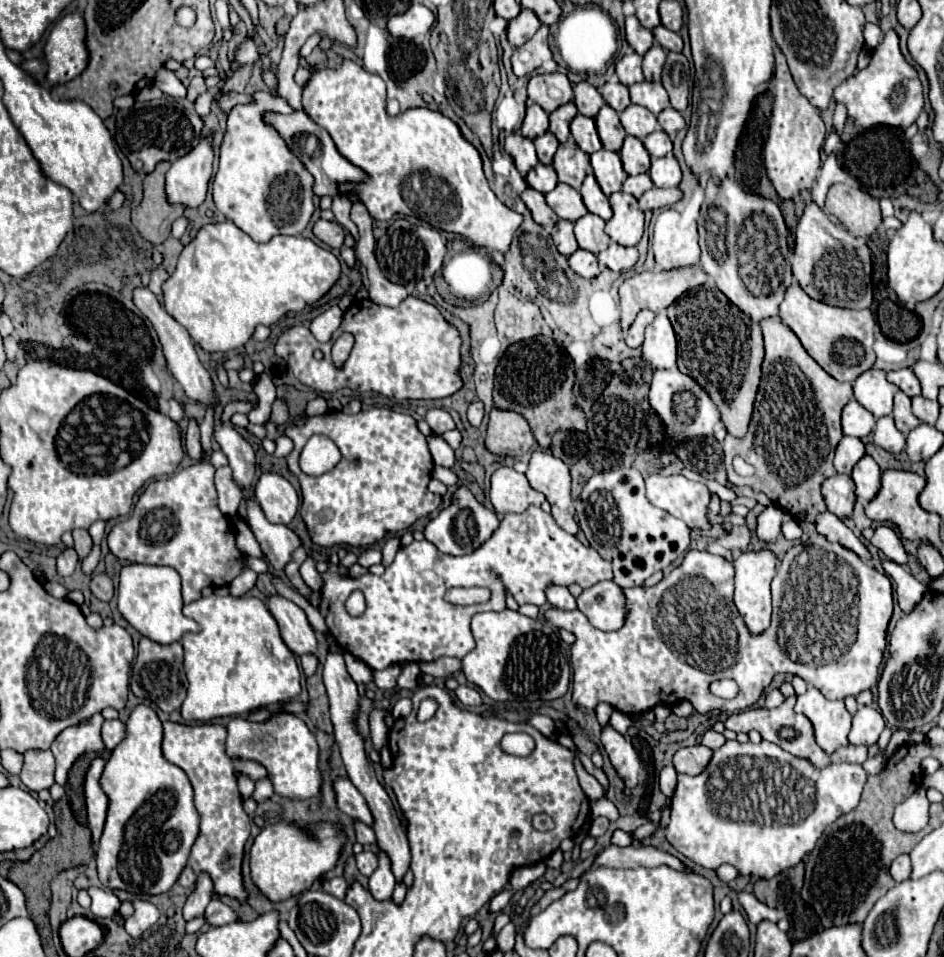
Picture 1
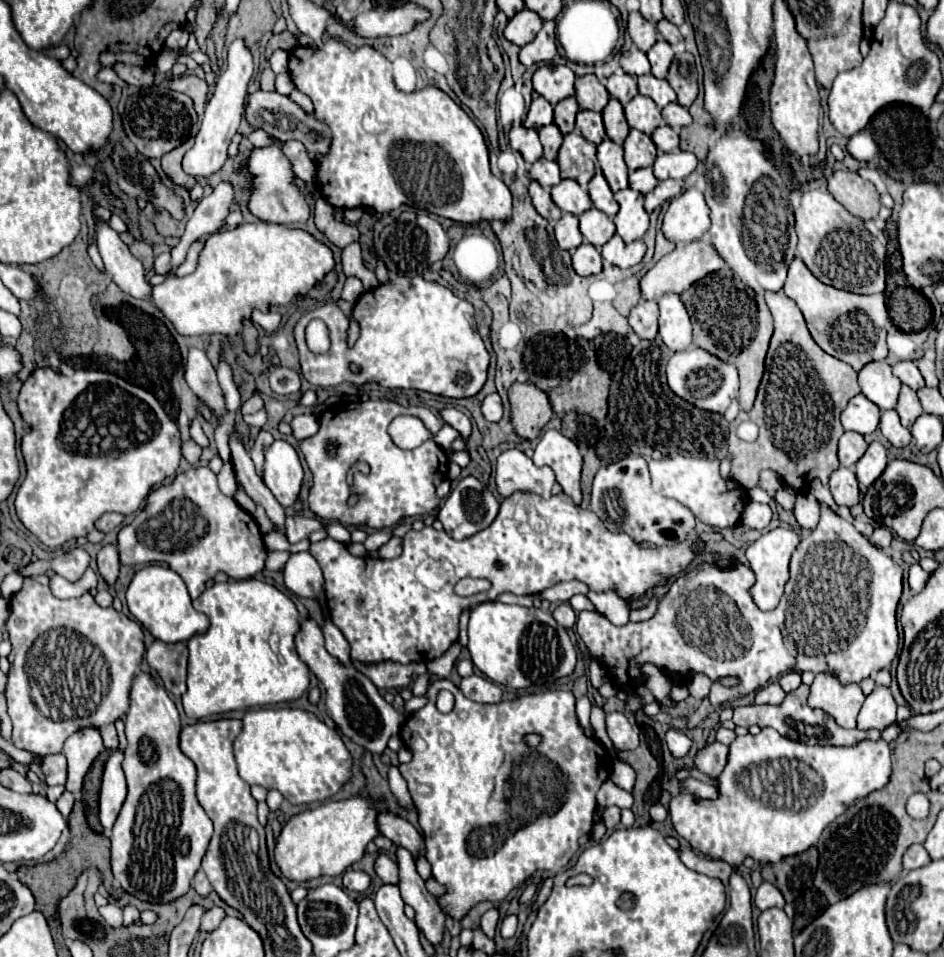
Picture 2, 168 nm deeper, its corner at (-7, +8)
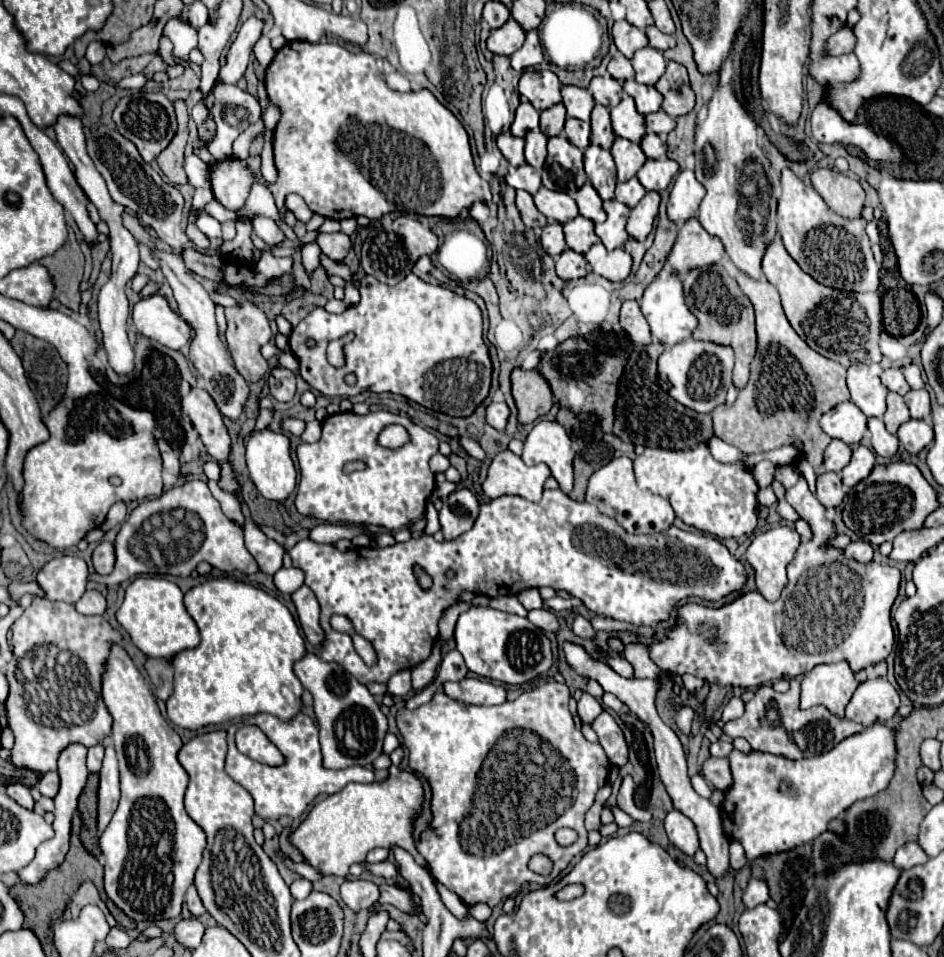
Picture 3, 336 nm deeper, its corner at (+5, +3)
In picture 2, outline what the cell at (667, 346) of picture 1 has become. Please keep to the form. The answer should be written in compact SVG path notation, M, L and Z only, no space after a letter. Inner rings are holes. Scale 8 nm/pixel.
M666 294L658 300L660 306L660 338L672 352L684 352L692 346L692 322L680 302L680 296Z

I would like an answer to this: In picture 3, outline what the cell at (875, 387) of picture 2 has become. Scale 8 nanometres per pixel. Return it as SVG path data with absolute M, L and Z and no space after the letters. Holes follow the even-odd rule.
M856 363L848 367L848 389L852 395L852 403L866 417L882 417L886 411L886 393L888 389L882 385L880 377L866 363Z

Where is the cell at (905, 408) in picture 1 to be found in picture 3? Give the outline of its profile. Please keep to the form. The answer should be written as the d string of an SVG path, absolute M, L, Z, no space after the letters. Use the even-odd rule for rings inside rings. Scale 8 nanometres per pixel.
M888 393L888 409L884 413L884 425L890 433L896 433L896 429L910 419L908 407L898 393Z

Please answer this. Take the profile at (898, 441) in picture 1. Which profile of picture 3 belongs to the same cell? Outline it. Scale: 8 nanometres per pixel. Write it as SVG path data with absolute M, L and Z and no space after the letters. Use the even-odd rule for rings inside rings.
M870 417L868 419L868 429L872 433L872 447L874 447L874 451L880 457L890 459L898 451L898 437L888 433L886 427L884 427L884 421L878 419L878 417Z

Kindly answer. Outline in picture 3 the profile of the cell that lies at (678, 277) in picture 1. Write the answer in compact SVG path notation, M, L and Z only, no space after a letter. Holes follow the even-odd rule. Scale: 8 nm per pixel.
M696 217L688 219L680 231L674 249L670 251L666 263L678 275L692 267L704 267L718 263L724 257L724 245L716 235L710 235Z

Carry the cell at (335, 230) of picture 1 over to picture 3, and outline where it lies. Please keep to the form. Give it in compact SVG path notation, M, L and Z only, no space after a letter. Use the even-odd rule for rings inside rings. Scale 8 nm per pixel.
M322 233L322 235L318 235L316 243L320 245L324 255L328 255L330 259L336 259L336 261L342 261L348 255L348 249L352 247L350 237L346 233Z

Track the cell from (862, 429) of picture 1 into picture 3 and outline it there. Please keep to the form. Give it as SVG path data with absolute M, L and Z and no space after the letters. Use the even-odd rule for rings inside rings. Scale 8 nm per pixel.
M852 401L840 403L830 409L820 419L820 425L830 437L840 439L848 445L858 445L866 433L866 417Z

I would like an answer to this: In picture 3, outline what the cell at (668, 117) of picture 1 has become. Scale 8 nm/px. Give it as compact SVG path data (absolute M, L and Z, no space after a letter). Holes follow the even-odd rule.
M662 109L656 111L656 113L650 113L646 115L646 127L648 131L660 135L660 137L666 137L674 127L676 127L676 121L672 117L668 117Z

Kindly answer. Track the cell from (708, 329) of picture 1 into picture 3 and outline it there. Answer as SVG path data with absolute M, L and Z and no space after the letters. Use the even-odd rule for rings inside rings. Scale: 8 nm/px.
M718 263L708 265L708 267L700 267L700 269L690 269L688 273L682 275L682 281L684 281L684 297L686 297L692 313L700 321L694 331L694 339L732 345L732 349L736 353L734 385L738 389L742 389L748 383L750 363L756 353L756 327L754 327L752 303L742 293L738 283Z

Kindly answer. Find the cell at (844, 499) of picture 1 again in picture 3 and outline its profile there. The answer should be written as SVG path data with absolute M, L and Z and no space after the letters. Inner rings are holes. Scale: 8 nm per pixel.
M822 473L816 481L816 499L824 507L838 507L844 499L842 481L838 473Z

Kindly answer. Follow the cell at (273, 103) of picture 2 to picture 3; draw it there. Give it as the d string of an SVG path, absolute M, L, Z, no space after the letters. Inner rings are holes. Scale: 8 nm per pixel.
M214 81L214 109L212 117L216 121L216 139L208 145L208 151L216 161L232 155L234 139L254 121L260 119L258 99L250 93L238 89L236 85Z

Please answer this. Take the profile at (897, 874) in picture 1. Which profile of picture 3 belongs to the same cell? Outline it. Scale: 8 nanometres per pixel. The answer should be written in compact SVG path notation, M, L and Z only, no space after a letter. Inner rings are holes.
M916 841L902 845L894 855L894 865L898 869L910 869L910 867L922 865L926 861L928 861L928 855L924 853L924 849L920 849L920 845Z

